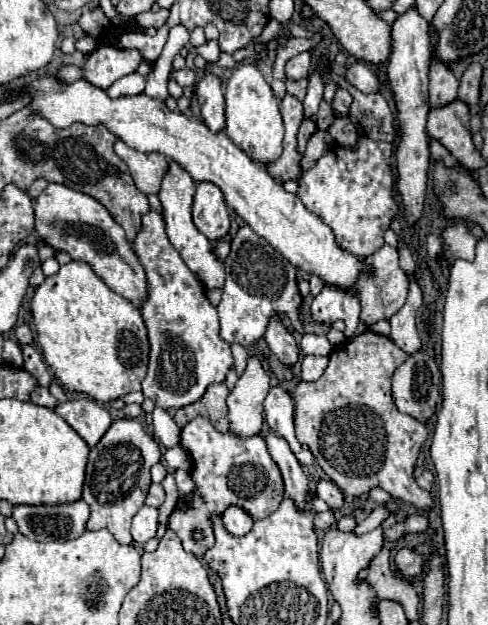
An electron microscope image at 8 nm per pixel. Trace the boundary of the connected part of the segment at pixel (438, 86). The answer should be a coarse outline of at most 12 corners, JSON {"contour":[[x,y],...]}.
{"contour":[[430,62],[430,108],[458,98],[458,80],[450,68]]}

